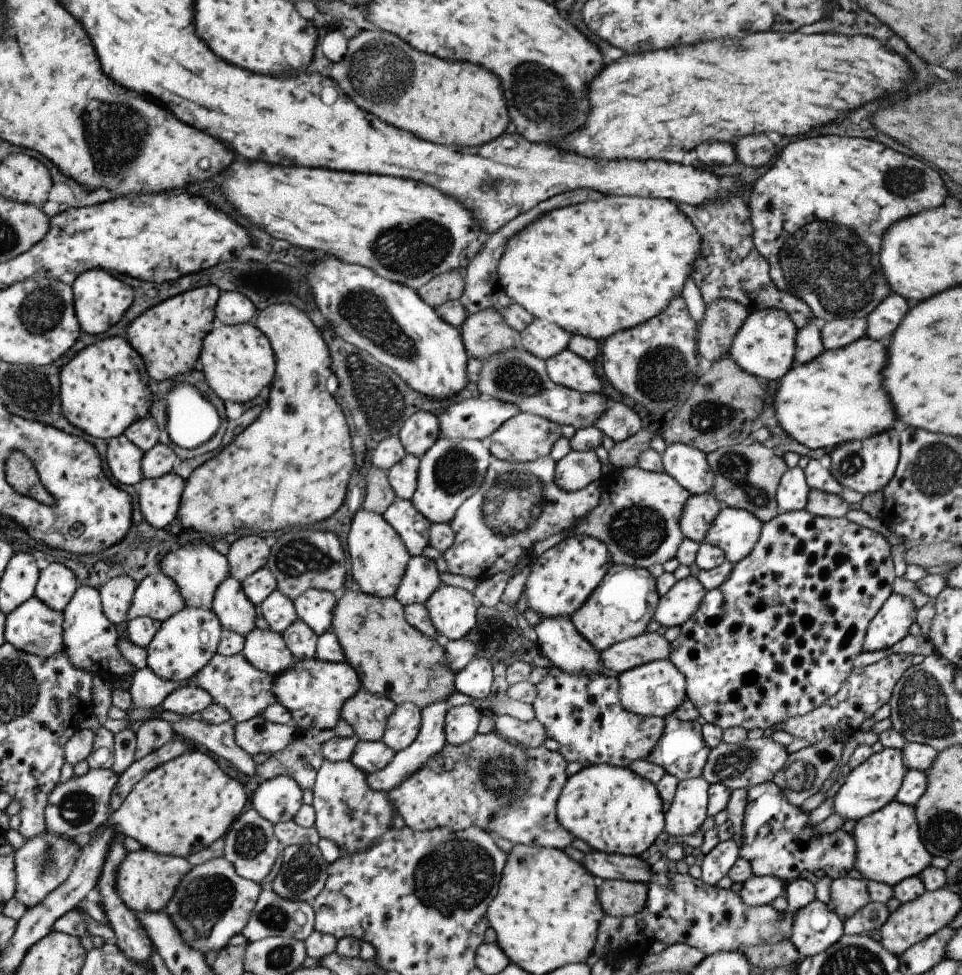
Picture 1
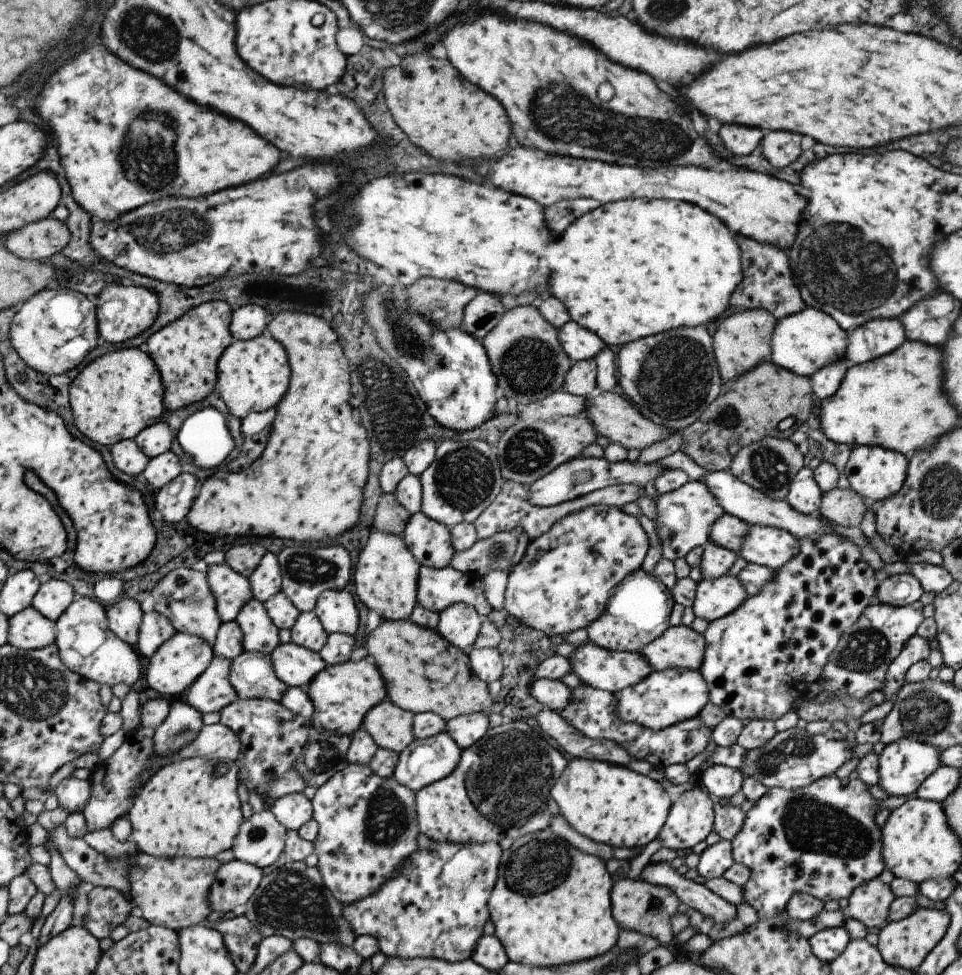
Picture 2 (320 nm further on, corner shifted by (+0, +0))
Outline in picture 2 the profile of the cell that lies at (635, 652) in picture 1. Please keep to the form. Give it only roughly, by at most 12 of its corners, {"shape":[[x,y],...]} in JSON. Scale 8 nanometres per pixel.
{"shape":[[683,625],[665,628],[638,653],[652,671],[697,670],[705,640]]}

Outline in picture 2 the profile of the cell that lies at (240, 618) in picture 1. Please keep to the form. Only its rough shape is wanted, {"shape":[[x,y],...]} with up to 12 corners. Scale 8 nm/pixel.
{"shape":[[241,604],[234,622],[244,652],[269,655],[280,644],[263,604]]}

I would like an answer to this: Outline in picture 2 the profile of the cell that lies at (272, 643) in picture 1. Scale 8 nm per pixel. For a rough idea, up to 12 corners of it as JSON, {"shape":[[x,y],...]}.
{"shape":[[290,641],[269,658],[287,687],[305,688],[326,667],[318,652]]}

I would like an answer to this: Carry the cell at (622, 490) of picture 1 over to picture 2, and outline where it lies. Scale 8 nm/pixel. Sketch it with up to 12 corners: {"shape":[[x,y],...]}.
{"shape":[[703,481],[659,495],[653,522],[671,562],[709,542],[725,513]]}

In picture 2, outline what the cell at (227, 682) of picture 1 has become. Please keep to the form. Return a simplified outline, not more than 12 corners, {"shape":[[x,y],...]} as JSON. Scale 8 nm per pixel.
{"shape":[[242,652],[229,664],[238,699],[279,701],[288,688],[269,655]]}

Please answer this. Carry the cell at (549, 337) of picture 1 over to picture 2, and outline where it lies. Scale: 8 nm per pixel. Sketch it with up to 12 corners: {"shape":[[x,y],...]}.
{"shape":[[571,320],[557,330],[572,363],[608,348],[597,335]]}

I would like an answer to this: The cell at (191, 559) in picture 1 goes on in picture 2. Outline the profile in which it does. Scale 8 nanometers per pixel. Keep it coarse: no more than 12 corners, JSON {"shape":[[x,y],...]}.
{"shape":[[225,562],[207,566],[205,582],[221,622],[234,621],[252,598],[248,580]]}

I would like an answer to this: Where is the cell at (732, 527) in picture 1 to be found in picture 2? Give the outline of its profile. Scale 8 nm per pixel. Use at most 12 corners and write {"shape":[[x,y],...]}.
{"shape":[[747,526],[737,552],[776,571],[797,554],[799,541],[771,527]]}

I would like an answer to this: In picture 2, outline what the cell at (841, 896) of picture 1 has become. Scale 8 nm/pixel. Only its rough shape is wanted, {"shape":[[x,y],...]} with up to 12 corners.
{"shape":[[876,877],[853,888],[843,914],[865,929],[887,923],[894,898]]}

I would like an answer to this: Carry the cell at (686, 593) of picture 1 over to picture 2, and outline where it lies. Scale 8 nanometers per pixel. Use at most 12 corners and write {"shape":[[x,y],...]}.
{"shape":[[735,576],[699,580],[691,610],[709,623],[748,593]]}

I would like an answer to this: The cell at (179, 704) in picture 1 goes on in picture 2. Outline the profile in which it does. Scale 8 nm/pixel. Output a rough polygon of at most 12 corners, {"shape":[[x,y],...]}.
{"shape":[[213,656],[182,695],[201,714],[238,700],[229,684],[229,658]]}

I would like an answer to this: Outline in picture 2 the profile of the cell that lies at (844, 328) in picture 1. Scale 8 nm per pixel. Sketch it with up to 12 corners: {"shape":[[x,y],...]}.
{"shape":[[871,319],[848,333],[845,362],[866,363],[906,340],[902,322]]}

